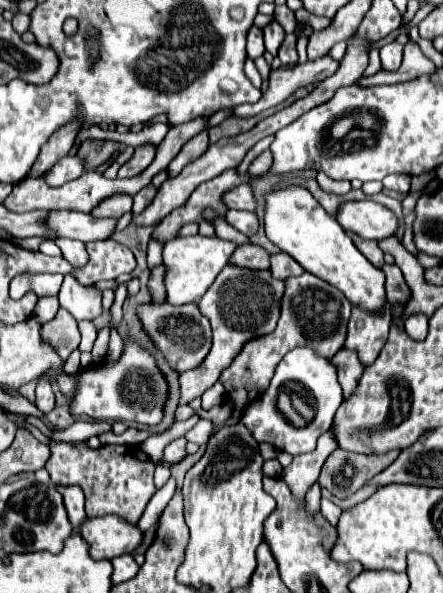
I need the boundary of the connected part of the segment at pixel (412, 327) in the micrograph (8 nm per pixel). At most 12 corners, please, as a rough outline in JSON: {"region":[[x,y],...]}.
{"region":[[417,313],[405,319],[405,331],[413,339],[427,337],[427,317]]}

